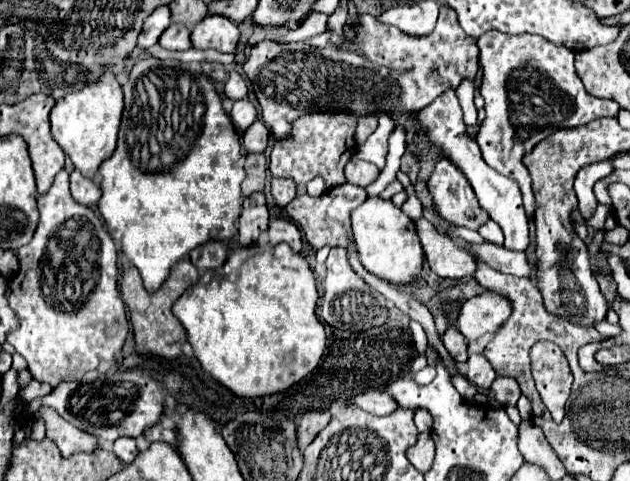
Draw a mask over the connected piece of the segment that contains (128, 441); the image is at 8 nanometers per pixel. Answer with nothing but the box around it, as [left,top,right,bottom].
[113,437,137,463]

